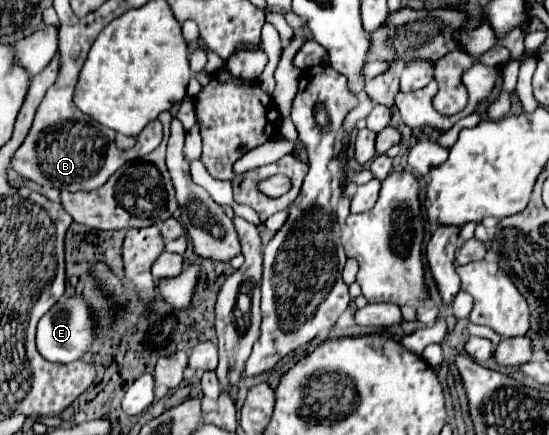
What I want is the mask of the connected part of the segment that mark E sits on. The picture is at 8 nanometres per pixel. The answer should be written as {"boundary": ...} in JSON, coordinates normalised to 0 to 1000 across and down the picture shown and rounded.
{"boundary":[[[113,683],[69,743],[69,807],[95,834],[128,834],[149,821],[168,779],[168,729],[153,692]]]}

